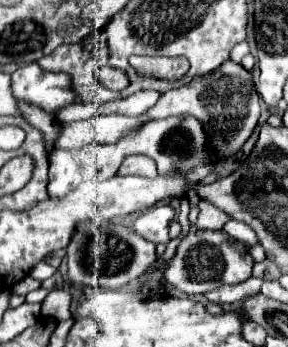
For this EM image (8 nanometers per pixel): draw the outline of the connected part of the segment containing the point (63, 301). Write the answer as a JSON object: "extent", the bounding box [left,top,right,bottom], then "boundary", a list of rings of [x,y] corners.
{"extent":[43,290,71,320],"boundary":[[[53,290],[47,294],[47,298],[43,300],[43,312],[45,316],[51,316],[55,320],[67,320],[71,316],[69,312],[69,302],[71,302],[71,296],[63,290]]]}

